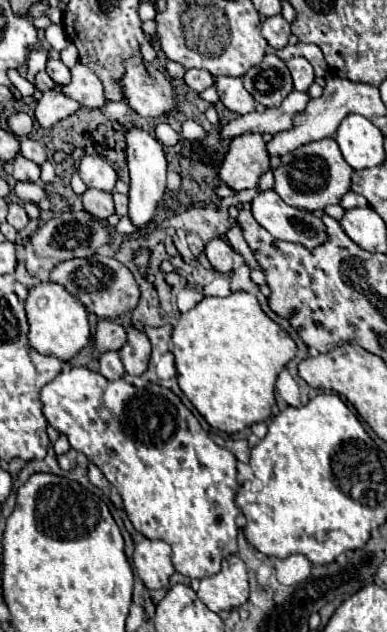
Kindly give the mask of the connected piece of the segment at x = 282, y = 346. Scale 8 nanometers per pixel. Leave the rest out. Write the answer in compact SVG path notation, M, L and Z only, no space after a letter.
M232 292L226 298L204 298L196 308L180 314L172 332L172 342L180 390L212 428L228 434L240 432L254 422L270 418L270 408L276 404L276 376L296 356L298 350L292 336L278 322L264 314L258 298L250 292Z

